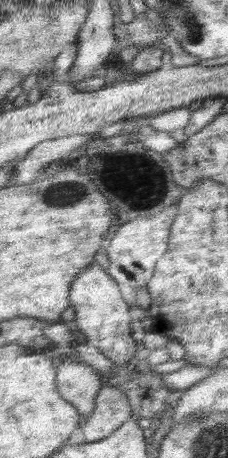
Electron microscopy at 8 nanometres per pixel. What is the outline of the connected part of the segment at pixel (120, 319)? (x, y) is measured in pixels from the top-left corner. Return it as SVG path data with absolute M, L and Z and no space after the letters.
M94 261L78 272L74 283L70 285L68 299L70 299L70 305L74 307L75 323L88 341L92 341L92 344L112 361L113 367L128 363L138 348L138 342L132 339L130 327L136 315L122 298L120 284Z

